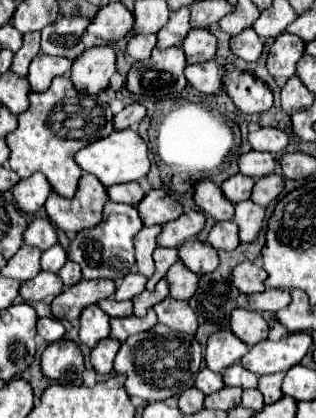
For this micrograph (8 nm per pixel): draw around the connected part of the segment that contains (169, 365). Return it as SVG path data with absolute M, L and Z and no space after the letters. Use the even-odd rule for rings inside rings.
M156 324L148 332L140 332L122 342L116 360L114 372L126 376L126 392L128 396L138 396L146 402L166 400L178 396L180 390L186 390L194 384L194 378L200 370L202 348L198 340L190 334L180 334L164 324Z

